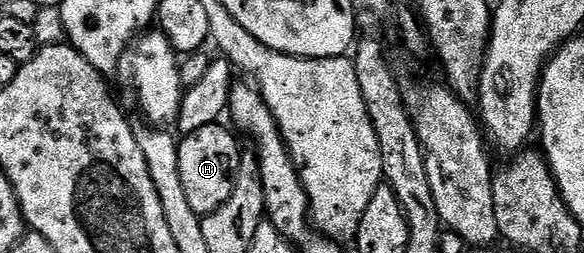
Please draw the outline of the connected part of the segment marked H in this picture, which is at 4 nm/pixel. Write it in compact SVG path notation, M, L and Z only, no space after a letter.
M217 124L198 128L198 132L185 134L178 142L178 172L182 172L182 188L186 192L190 208L194 208L194 212L201 216L213 214L218 208L222 208L222 204L230 200L236 187L242 149L236 143L237 135L225 126Z

